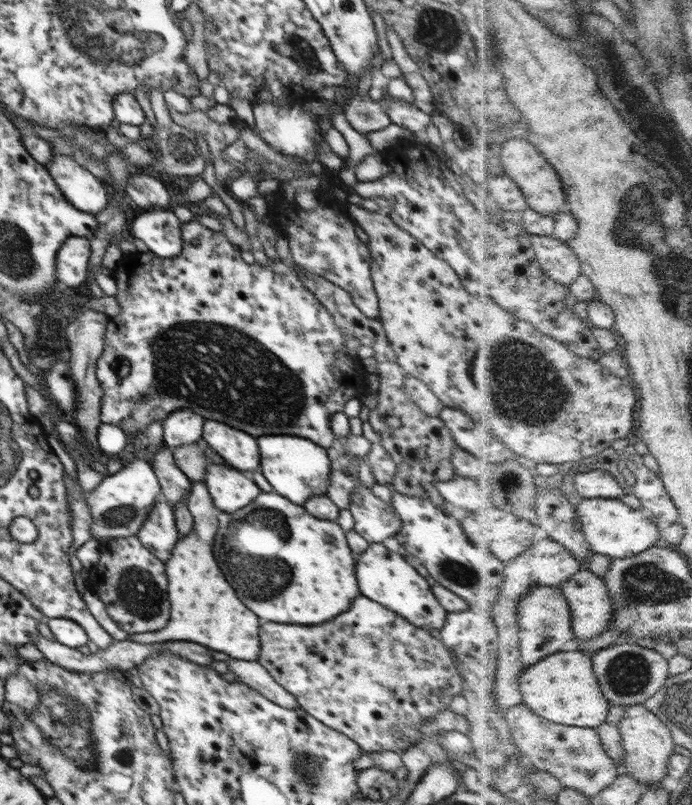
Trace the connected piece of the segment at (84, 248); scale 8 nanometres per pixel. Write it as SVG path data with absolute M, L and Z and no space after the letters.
M78 236L68 238L58 251L57 280L63 282L70 292L87 280L91 244L88 239Z

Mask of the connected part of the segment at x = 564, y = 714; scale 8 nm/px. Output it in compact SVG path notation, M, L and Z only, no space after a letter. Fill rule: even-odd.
M568 648L526 668L521 678L524 703L554 723L600 728L610 717L612 704L595 672L594 654Z

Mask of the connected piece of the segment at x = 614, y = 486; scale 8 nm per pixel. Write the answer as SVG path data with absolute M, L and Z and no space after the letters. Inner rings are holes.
M596 469L577 474L577 488L582 499L604 497L620 499L627 488L616 480L616 476L608 470Z

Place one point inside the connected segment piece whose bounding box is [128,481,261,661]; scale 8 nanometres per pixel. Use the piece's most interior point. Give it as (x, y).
(204, 610)

